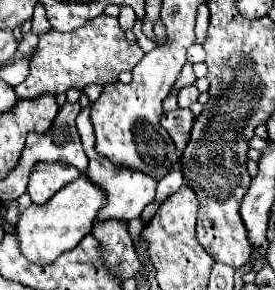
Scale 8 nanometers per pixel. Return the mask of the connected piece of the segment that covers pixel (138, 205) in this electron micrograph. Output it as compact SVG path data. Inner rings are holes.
M87 105L81 113L77 116L76 126L80 135L81 143L83 143L83 149L89 157L89 167L87 167L87 179L91 179L91 183L95 183L101 191L105 191L107 195L107 203L105 207L97 213L95 217L95 223L99 221L109 221L109 219L117 219L117 221L131 221L131 219L137 219L141 215L141 211L153 201L155 197L155 187L157 187L157 181L149 175L143 175L139 171L131 171L131 169L121 169L117 165L113 165L107 157L99 155L95 151L95 134L94 129L90 121L91 105Z

